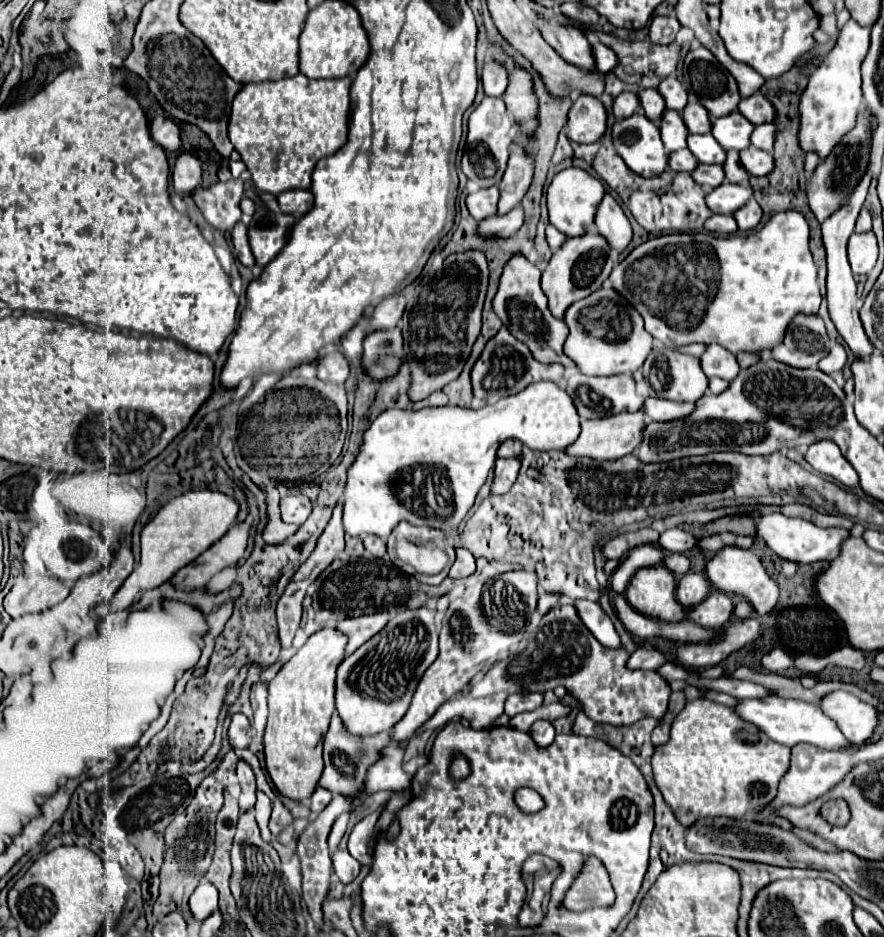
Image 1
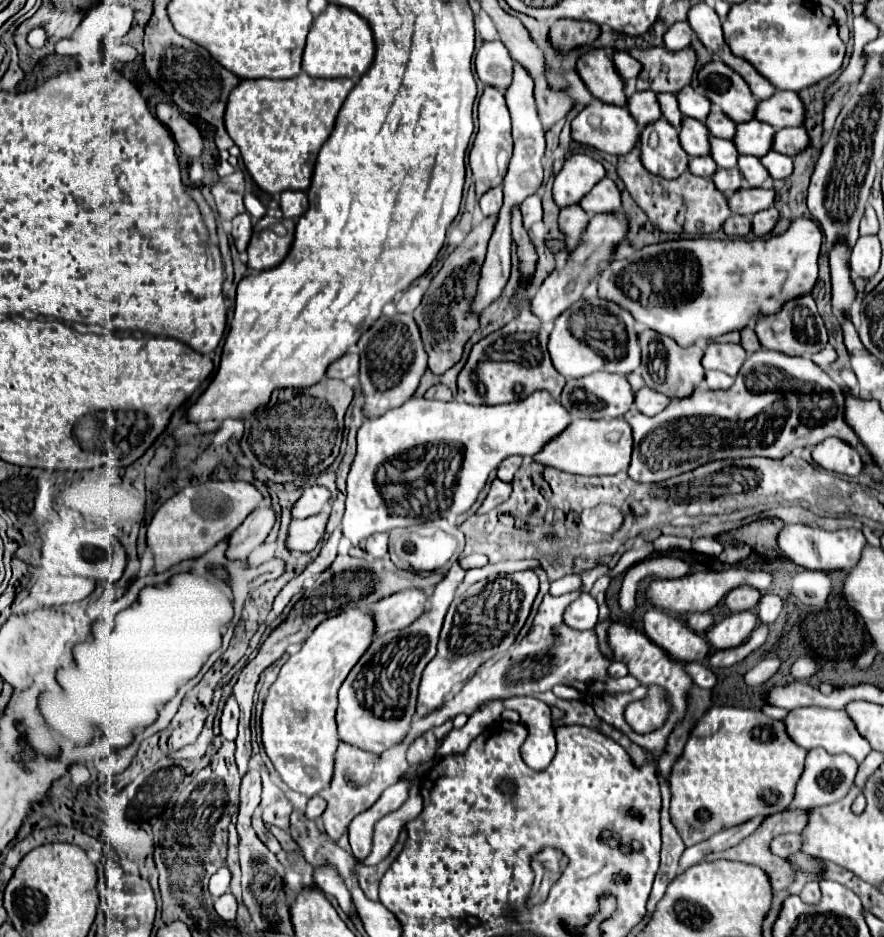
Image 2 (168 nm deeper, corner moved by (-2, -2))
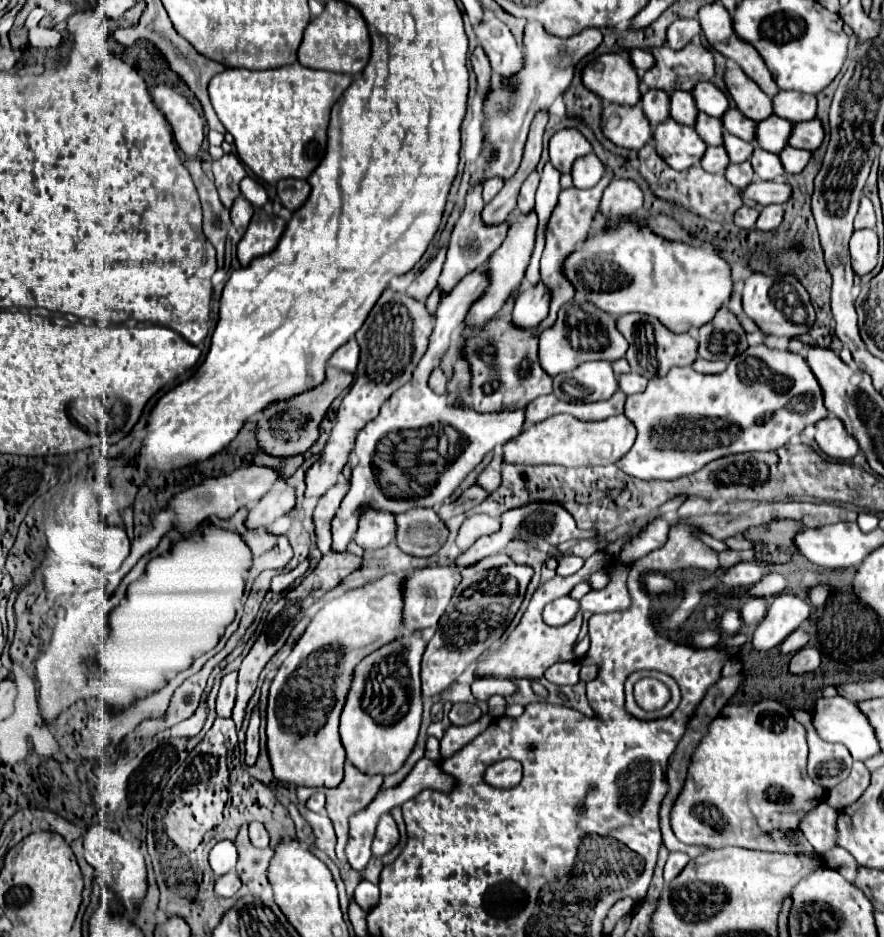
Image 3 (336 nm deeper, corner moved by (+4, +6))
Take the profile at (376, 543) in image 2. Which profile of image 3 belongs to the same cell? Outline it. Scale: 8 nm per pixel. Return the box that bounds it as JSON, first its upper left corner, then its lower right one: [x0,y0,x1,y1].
[355,508,395,550]

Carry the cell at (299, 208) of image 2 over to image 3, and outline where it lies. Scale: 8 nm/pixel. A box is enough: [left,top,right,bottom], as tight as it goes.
[277,178,311,212]

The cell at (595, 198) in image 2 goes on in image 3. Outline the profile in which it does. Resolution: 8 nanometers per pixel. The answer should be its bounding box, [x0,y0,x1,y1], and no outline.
[571,152,605,188]

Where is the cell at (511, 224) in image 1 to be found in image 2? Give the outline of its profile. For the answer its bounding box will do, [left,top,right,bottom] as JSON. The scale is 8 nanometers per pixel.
[519,196,543,230]

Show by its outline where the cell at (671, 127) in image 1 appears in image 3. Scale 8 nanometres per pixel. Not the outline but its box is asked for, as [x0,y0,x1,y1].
[695,112,723,146]

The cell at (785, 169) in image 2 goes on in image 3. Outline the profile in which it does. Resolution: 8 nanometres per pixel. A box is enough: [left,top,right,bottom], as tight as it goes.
[779,146,813,174]

